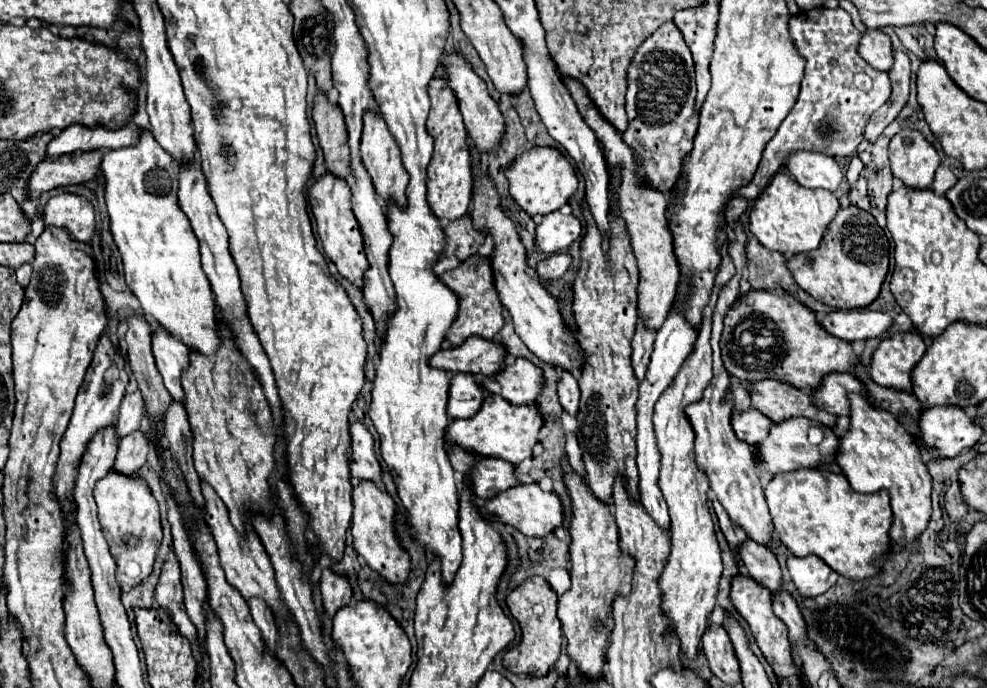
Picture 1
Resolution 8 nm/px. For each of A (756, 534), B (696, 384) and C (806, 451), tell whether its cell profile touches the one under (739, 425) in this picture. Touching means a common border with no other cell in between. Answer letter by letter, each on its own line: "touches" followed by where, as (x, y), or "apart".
A: touches (736, 435)
B: apart
C: touches (766, 436)

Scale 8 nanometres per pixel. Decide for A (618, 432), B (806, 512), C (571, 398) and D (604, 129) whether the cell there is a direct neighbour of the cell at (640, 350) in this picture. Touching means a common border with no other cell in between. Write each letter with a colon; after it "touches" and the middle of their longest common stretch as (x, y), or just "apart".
A: touches (631, 353)
B: apart
C: apart
D: touches (646, 327)

